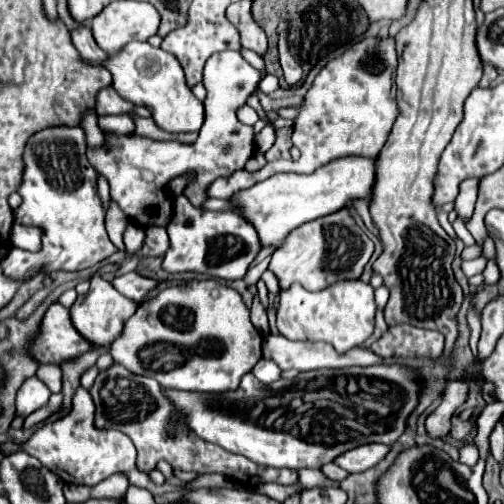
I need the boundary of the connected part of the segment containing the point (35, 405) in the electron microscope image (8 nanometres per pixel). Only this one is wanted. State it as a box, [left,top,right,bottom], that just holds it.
[17,376,51,416]

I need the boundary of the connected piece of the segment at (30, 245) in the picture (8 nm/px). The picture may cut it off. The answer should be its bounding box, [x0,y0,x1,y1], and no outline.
[11,222,41,252]

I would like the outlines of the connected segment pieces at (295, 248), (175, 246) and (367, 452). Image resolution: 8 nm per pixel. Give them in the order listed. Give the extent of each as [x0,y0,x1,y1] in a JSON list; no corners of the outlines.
[[269,208,373,290],[163,196,261,280],[335,444,391,474]]

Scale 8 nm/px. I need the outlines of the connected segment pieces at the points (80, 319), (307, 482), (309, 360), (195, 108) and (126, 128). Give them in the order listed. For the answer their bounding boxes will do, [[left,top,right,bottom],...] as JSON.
[[69,274,137,348],[298,468,339,489],[263,334,383,370],[83,42,203,132],[97,114,135,134]]

